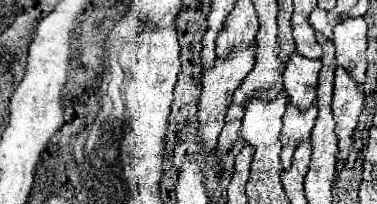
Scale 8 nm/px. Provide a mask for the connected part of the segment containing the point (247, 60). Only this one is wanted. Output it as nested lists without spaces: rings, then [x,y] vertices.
[[[255,43],[249,49],[231,53],[227,59],[215,59],[215,65],[205,71],[203,89],[201,89],[201,97],[199,97],[199,105],[197,105],[199,137],[201,137],[201,143],[203,143],[203,149],[199,153],[203,155],[203,161],[209,161],[209,155],[215,151],[217,137],[223,129],[223,117],[225,117],[229,105],[231,105],[233,91],[241,85],[241,81],[253,69],[253,65],[255,65]]]

